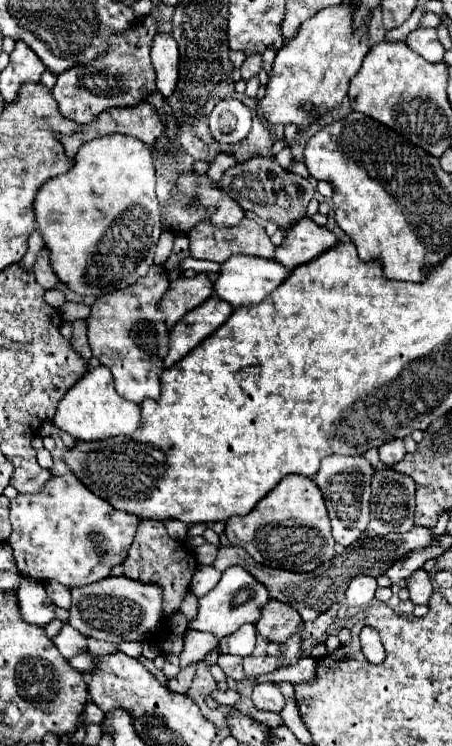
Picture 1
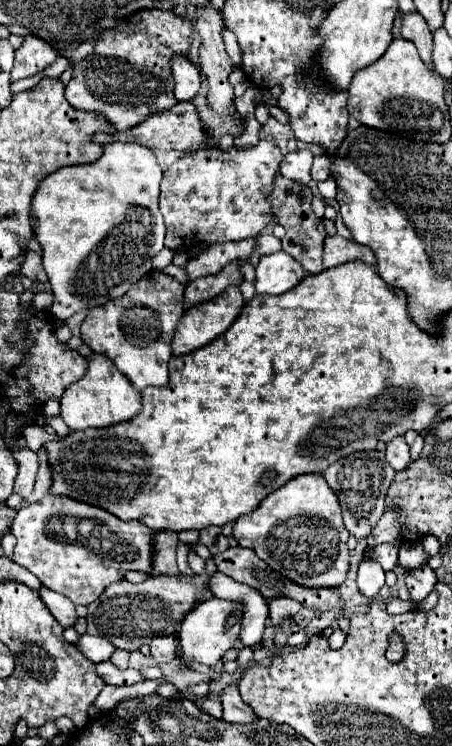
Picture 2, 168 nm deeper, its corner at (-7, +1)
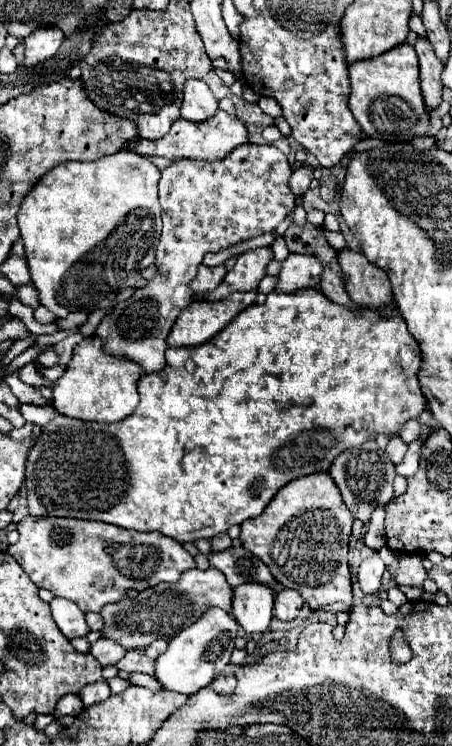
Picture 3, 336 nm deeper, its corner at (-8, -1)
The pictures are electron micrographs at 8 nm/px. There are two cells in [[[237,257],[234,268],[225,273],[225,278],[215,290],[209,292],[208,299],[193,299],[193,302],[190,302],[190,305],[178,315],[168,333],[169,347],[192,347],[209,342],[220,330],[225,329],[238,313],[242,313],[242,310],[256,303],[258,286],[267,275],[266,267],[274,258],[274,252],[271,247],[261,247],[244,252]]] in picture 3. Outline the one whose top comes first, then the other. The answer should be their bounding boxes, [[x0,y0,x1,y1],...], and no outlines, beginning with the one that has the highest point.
[[209,247,274,300],[167,290,257,347]]

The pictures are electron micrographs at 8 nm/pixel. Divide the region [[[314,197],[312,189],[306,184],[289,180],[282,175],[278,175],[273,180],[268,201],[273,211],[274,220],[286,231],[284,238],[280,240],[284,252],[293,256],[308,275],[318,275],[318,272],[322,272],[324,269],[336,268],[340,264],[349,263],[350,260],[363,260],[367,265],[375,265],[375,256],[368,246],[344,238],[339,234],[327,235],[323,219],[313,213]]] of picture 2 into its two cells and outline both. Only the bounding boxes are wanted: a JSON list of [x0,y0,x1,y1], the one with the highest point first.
[[268,175,327,275],[322,234,375,269]]

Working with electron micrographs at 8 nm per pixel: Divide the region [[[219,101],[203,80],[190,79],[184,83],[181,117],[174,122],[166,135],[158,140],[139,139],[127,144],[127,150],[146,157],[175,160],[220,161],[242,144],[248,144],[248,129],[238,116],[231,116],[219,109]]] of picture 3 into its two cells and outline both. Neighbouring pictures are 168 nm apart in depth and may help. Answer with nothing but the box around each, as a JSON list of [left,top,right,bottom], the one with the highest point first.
[[181,79,219,123],[127,109,248,162]]

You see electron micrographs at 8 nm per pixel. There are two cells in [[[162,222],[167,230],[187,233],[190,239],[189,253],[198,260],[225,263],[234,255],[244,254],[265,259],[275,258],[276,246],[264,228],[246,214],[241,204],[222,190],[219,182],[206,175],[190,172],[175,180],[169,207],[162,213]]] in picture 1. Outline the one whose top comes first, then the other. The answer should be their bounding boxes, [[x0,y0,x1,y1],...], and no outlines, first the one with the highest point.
[[162,172,246,234],[187,214,277,264]]

